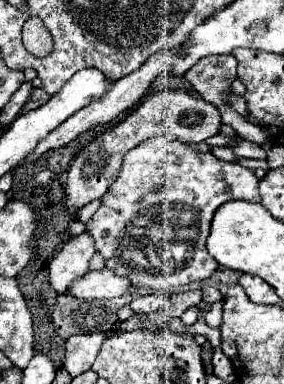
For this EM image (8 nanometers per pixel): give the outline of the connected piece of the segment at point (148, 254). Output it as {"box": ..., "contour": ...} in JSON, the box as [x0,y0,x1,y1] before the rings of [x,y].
{"box":[87,134,259,292],"contour":[[[161,134],[141,142],[137,148],[125,154],[119,178],[103,196],[103,204],[87,222],[87,230],[95,240],[95,250],[105,256],[107,268],[119,276],[127,276],[133,286],[145,286],[157,292],[171,292],[191,282],[209,278],[219,264],[205,248],[209,224],[215,210],[229,200],[259,202],[259,182],[251,170],[237,162],[225,162],[211,152],[191,150],[185,142],[179,142],[173,134]]]}

